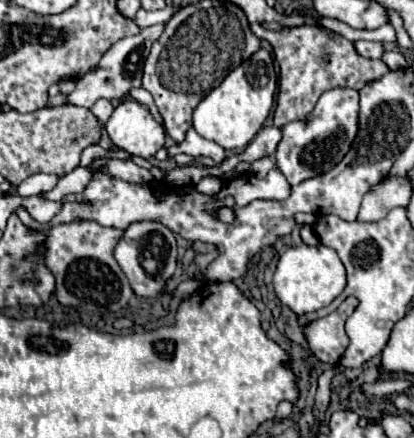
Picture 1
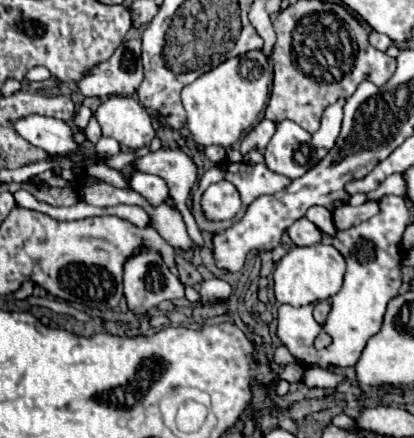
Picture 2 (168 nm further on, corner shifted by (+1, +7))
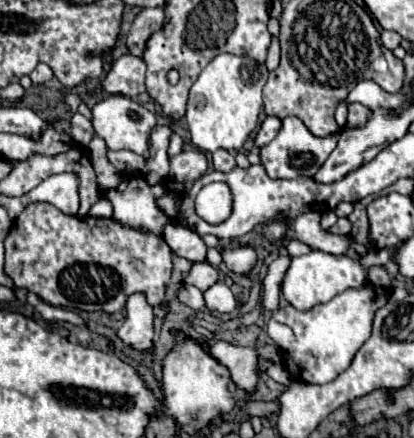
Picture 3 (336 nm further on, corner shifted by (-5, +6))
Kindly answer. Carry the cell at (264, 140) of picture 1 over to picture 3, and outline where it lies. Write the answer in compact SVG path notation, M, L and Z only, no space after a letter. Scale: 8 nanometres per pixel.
M266 117L266 119L264 119L264 123L260 125L258 135L256 135L256 145L258 145L258 147L268 145L268 143L278 135L280 125L282 125L282 121L280 121L278 117Z

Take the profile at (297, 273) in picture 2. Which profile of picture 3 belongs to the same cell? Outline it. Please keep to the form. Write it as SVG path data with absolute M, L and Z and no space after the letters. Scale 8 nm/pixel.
M370 249L358 261L348 255L330 255L324 251L310 251L300 257L292 257L292 265L282 281L284 299L298 311L308 311L320 303L330 301L346 289L360 289L368 283L368 269L374 265L384 265L390 261L392 249Z

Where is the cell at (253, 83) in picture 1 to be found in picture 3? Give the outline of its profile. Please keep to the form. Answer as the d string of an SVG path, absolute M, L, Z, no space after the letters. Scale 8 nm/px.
M230 53L216 55L200 73L190 89L186 121L192 143L202 151L240 149L248 135L256 129L262 111L262 87L266 85L268 69L250 57Z

